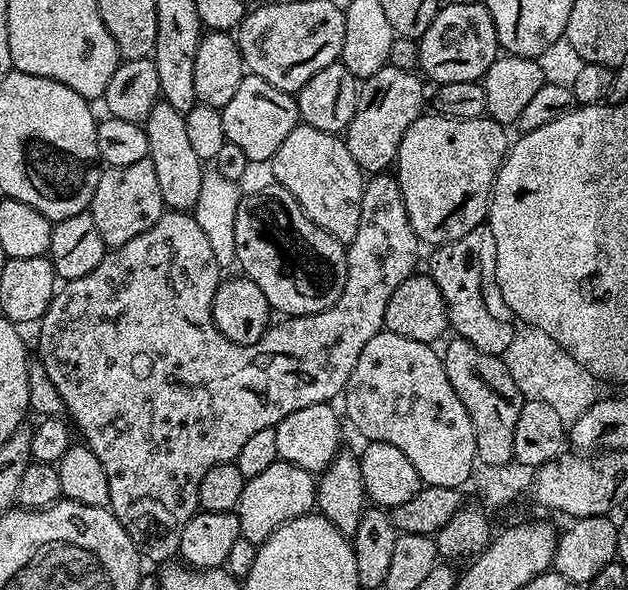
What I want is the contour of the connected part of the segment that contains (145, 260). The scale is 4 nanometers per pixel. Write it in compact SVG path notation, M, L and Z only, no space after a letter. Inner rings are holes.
M375 173L370 176L363 184L363 196L361 197L361 225L357 225L357 237L353 237L353 241L346 244L347 253L347 280L345 281L345 289L341 293L341 297L337 297L337 301L329 309L318 311L312 315L296 315L294 317L284 318L284 323L276 322L274 326L268 329L261 341L257 341L248 347L237 345L233 341L225 338L217 328L213 317L207 319L207 311L203 311L203 283L207 283L207 271L221 271L217 261L214 259L213 249L210 248L209 240L205 237L205 232L198 224L194 214L186 211L164 210L163 216L157 221L157 225L153 225L149 229L145 229L145 233L141 233L137 237L133 237L133 241L125 241L125 245L120 247L112 247L106 252L104 259L92 272L87 276L77 277L76 279L68 279L62 284L63 288L54 292L54 298L50 301L50 307L45 315L38 320L37 329L39 329L39 359L43 362L43 371L47 374L47 383L57 389L57 393L61 393L61 401L63 402L64 412L69 416L70 422L73 424L74 430L83 434L82 442L93 453L97 453L97 461L101 461L101 465L105 465L105 477L109 477L109 510L115 516L116 521L129 532L131 538L138 547L140 556L151 559L163 559L159 561L167 561L178 552L179 549L179 532L199 511L199 482L201 477L205 477L205 473L209 469L213 469L215 463L234 463L235 458L241 453L241 445L245 445L245 441L249 441L249 437L253 437L253 433L261 433L261 429L266 427L275 427L282 419L289 417L289 413L297 413L297 409L305 409L305 405L317 405L318 403L331 403L334 395L346 388L349 377L353 373L353 365L357 365L357 357L361 357L361 349L365 349L365 345L369 345L369 341L373 341L373 337L377 337L379 331L384 330L383 322L385 321L385 309L389 306L389 297L393 297L393 293L397 289L397 285L401 285L401 281L405 281L409 276L416 274L419 263L419 247L421 241L415 236L413 225L409 221L409 217L405 213L405 201L401 197L401 189L399 188L398 178L391 173Z

